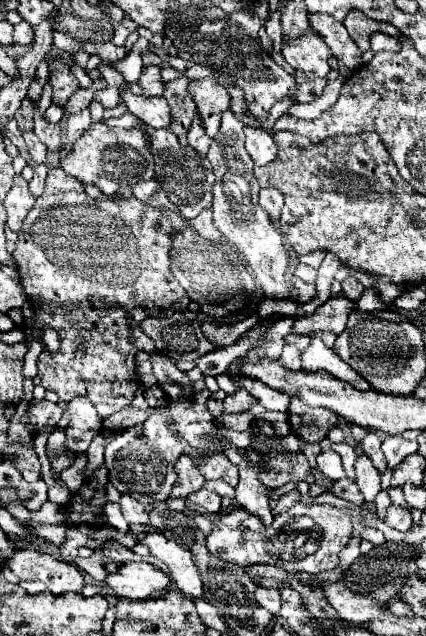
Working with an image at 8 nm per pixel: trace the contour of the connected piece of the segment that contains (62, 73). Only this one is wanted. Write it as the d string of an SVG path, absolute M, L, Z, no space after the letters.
M61 58L51 60L49 70L51 70L51 84L53 84L53 102L63 106L69 100L69 96L79 88L79 82L73 76L67 62Z

